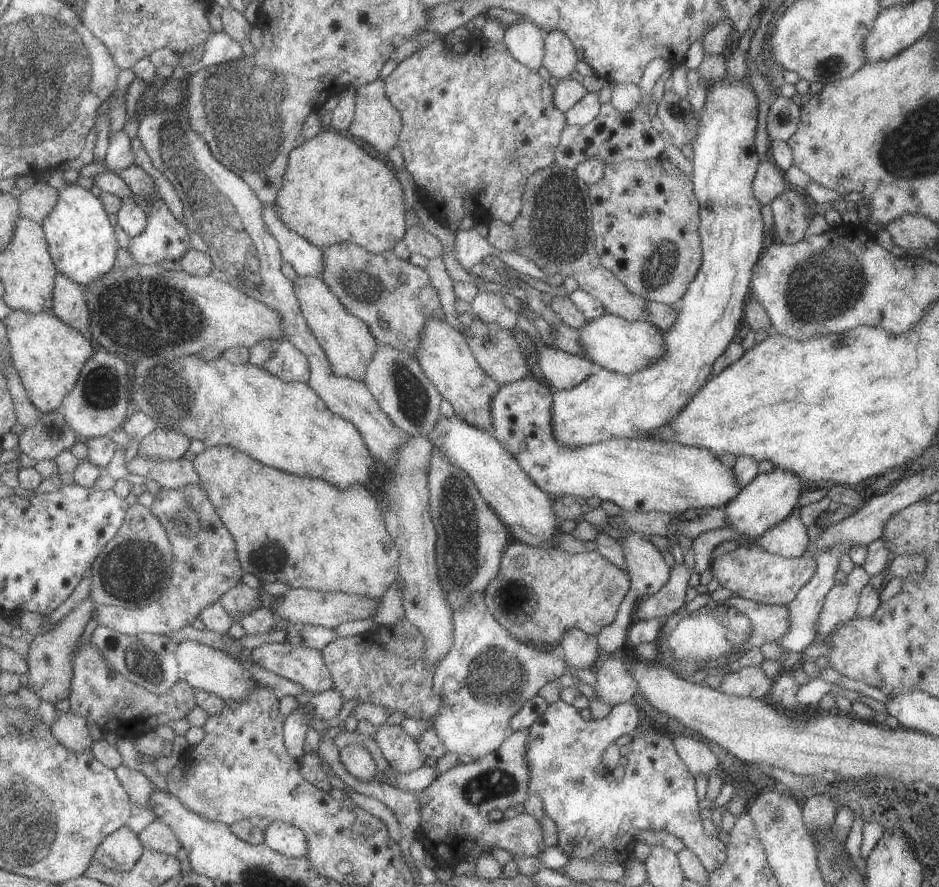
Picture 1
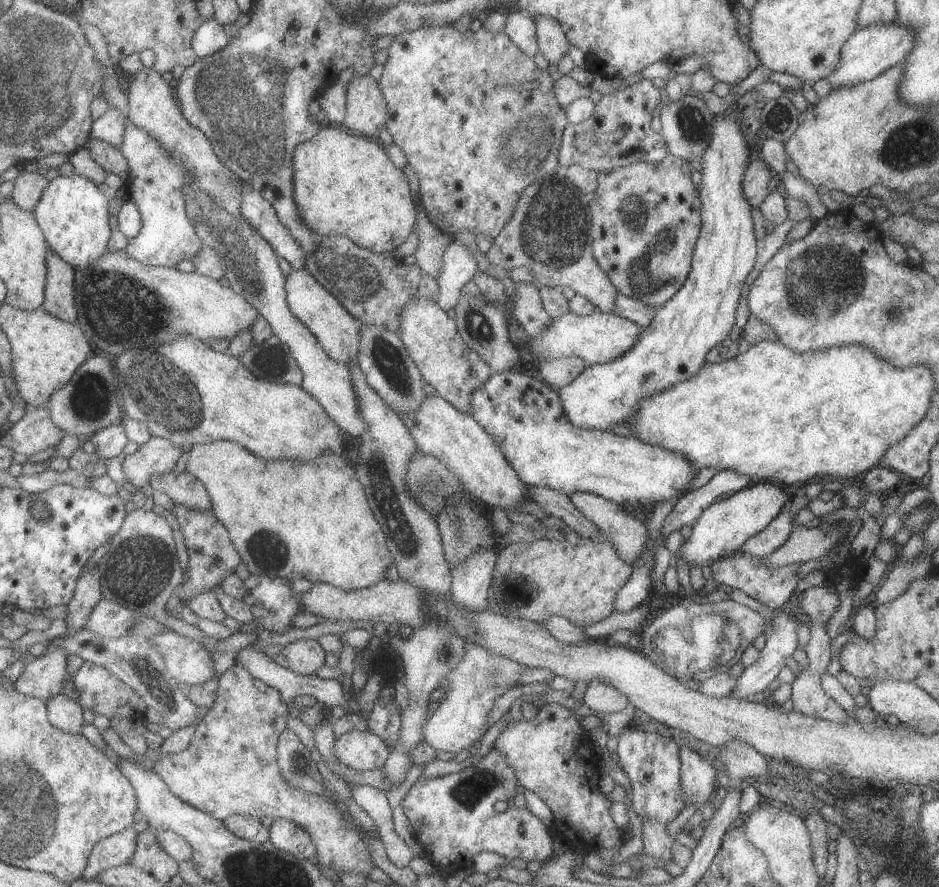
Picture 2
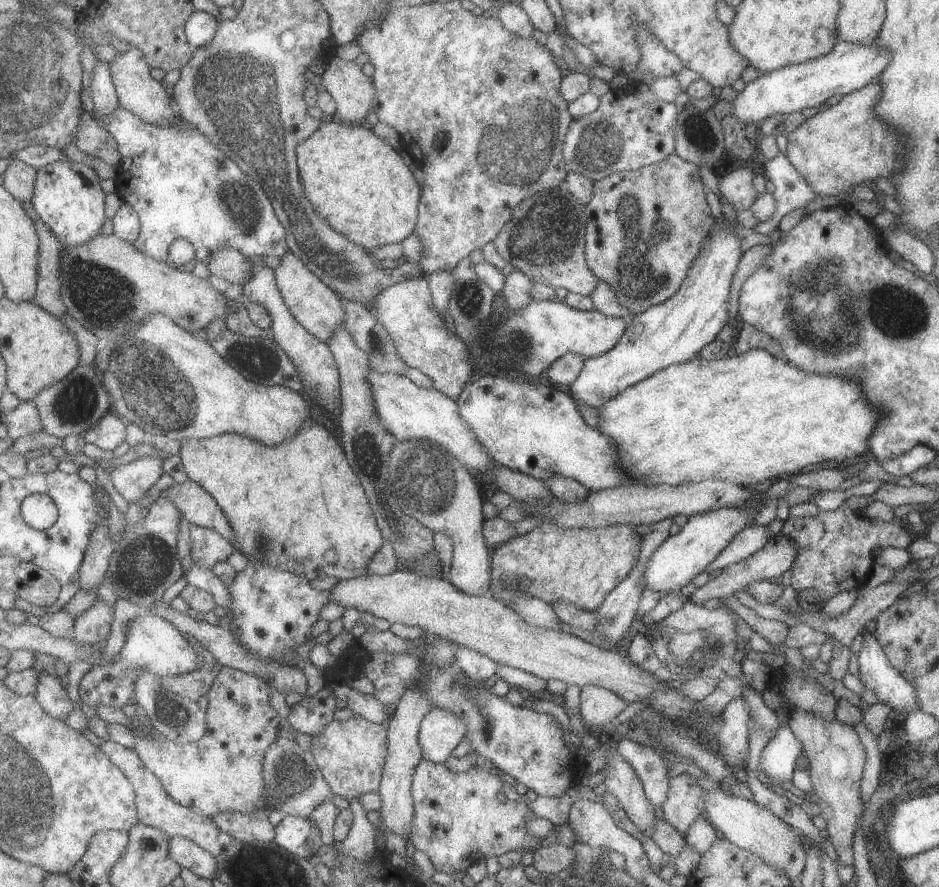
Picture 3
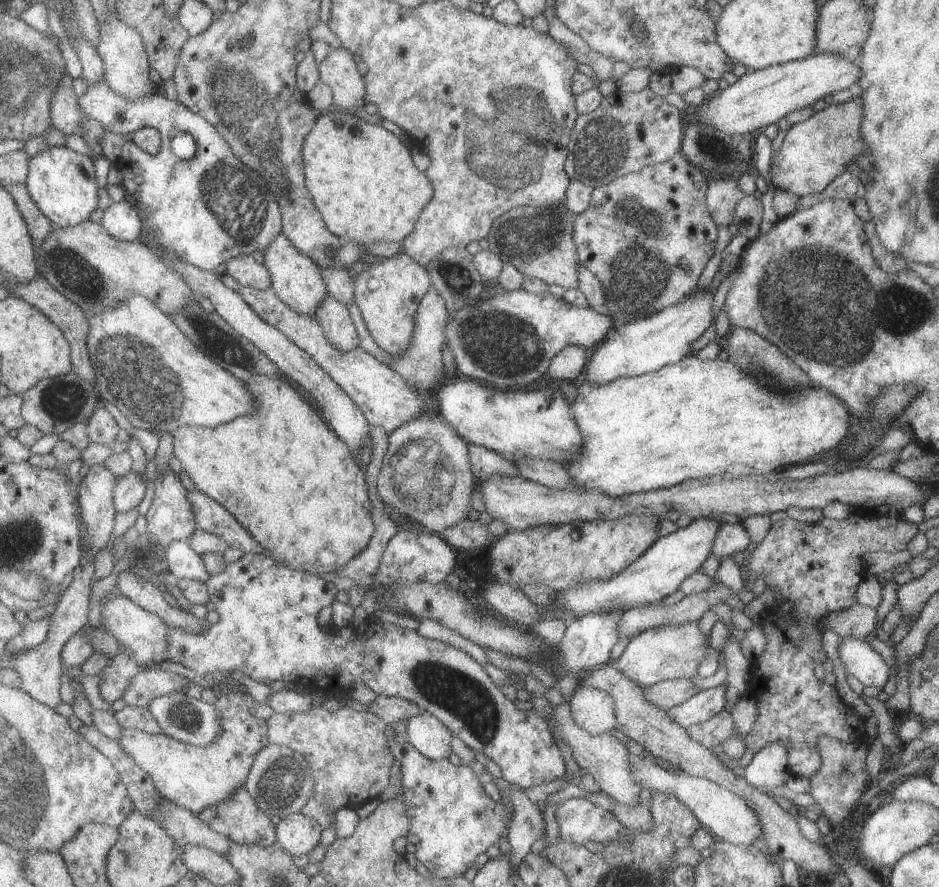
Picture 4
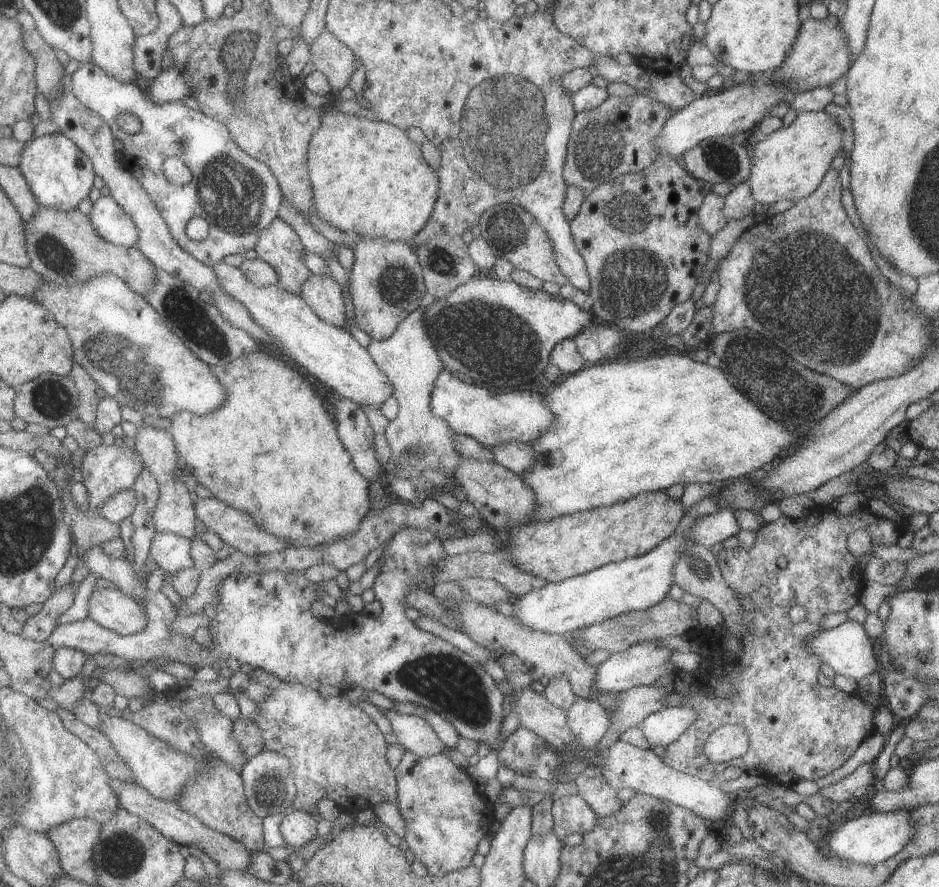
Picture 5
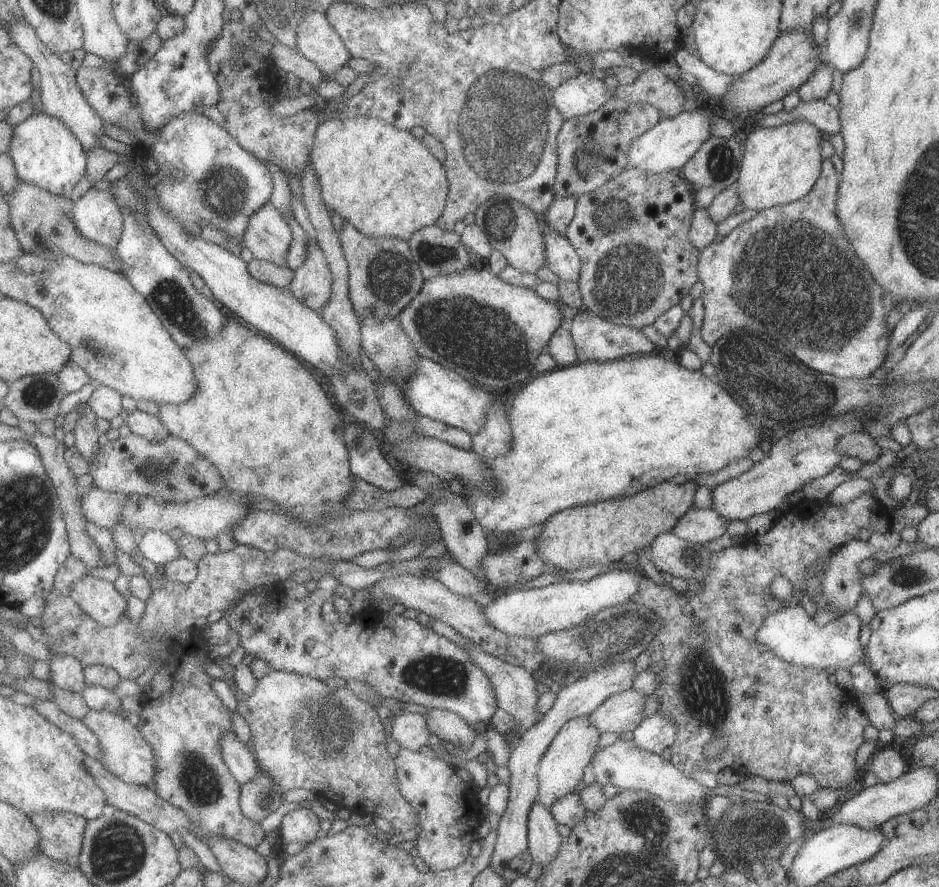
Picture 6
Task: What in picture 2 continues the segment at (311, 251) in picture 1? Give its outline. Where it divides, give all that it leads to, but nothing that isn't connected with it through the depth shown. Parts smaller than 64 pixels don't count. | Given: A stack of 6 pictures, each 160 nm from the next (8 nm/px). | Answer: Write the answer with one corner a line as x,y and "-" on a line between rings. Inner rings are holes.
242,180
241,183
243,184
243,194
241,195
243,198
241,201
241,212
244,214
244,216
272,245
272,248
278,253
278,256
282,256
282,258
285,258
289,262
292,269
306,269
304,249
297,243
297,240
292,236
292,233
288,230
288,227
284,226
284,224
280,222
274,207
251,185
242,182

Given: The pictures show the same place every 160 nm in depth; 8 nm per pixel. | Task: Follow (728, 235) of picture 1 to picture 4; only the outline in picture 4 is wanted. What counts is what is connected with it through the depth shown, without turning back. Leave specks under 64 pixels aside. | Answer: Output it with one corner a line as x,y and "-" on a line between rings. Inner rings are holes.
710,286
704,290
694,289
677,304
668,306
652,316
615,327
607,336
607,340
590,353
582,379
594,384
608,384
616,378
641,376
679,362
691,354
692,343
717,321
712,302
714,294

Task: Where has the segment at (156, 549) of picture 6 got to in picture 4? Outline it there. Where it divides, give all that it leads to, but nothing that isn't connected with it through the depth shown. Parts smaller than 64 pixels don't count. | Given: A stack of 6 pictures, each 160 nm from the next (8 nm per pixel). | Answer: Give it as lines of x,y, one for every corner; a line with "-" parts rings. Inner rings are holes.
174,540
166,550
170,575
174,580
190,578
208,583
208,566
204,558
194,550
189,540

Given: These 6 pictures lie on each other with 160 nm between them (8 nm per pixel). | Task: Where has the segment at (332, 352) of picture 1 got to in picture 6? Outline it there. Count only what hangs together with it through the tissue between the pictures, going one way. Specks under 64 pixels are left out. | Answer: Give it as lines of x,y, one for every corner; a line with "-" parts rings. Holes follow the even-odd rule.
268,202
250,216
241,246
252,252
253,259
286,267
286,256
292,240
290,226
279,210

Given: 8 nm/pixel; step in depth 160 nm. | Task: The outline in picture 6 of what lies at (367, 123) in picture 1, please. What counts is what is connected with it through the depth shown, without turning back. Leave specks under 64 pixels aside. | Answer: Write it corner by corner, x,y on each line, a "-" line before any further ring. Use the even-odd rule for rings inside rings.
312,10
300,20
296,46
301,56
318,66
325,79
332,79
334,72
353,58
322,10

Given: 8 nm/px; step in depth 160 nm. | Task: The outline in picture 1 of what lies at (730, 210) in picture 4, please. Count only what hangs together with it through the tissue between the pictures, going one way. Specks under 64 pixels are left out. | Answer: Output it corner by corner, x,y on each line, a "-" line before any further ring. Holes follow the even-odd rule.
772,160
760,163
758,172
753,180
753,191
755,197
763,205
770,205
771,202
788,187
789,185
784,172
781,171

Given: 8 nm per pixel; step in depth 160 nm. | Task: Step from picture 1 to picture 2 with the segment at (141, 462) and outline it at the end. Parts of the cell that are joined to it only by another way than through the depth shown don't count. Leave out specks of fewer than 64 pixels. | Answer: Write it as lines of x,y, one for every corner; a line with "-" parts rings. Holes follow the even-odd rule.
188,469
181,473
172,471
164,476
154,476
151,486
153,490
168,494
174,502
184,504
192,510
213,512
206,484

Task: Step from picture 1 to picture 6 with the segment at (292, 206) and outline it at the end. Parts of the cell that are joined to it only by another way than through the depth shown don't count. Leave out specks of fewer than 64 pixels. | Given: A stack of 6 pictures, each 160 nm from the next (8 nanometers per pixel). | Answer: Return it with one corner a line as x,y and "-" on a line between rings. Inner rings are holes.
368,116
321,119
310,156
320,182
320,198
326,209
335,210
365,236
408,241
414,232
436,225
436,220
446,208
449,184
444,163
430,152
423,140
384,120

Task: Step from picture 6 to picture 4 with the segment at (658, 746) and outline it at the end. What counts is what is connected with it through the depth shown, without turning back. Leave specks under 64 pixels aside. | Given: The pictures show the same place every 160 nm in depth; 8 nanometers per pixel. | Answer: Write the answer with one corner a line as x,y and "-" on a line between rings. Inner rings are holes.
727,682
709,690
701,689
698,694
683,704
674,706
667,711
672,722
688,729
696,724
703,724
725,709

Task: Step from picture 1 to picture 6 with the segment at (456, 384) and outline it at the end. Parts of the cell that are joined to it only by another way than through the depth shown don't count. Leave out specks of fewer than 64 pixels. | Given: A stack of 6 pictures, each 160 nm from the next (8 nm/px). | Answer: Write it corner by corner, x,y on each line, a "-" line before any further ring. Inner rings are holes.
344,220
339,232
342,252
346,258
349,270
349,296
358,317
374,316
378,320
395,318
412,302
412,298
422,290
425,279
420,268
412,258
408,241
393,237
370,237
361,234
348,220

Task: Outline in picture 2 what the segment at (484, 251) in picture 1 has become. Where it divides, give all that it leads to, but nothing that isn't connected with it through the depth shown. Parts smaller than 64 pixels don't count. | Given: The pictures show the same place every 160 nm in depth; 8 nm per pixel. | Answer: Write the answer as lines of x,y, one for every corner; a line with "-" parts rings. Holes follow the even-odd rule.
455,240
444,253
442,273
436,279
439,286
438,304
449,310
463,295
462,287
479,271
478,262
474,259
468,245

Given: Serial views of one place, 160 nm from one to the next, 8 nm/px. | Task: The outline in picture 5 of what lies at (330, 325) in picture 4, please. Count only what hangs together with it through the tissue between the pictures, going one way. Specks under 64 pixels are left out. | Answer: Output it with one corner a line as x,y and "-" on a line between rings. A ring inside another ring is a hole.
312,274
300,288
300,298
327,324
346,326
346,304
340,284
331,276

